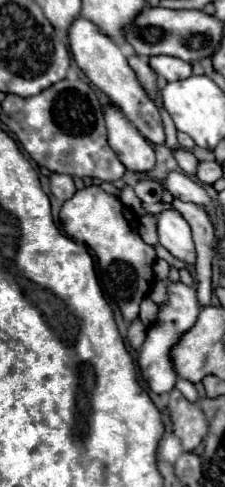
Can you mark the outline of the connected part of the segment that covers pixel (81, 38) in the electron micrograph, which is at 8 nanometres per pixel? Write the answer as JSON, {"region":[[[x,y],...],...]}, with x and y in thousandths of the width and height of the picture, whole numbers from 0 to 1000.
{"region":[[[351,33],[324,41],[307,53],[307,103],[342,127],[342,136],[387,152],[387,160],[484,197],[502,214],[520,214],[547,234],[618,263],[618,271],[680,296],[733,296],[733,271],[724,271],[724,251],[707,238],[707,222],[689,209],[644,193],[627,172],[600,160],[600,148],[573,140],[564,119],[547,107],[520,99],[520,90],[458,70],[404,41]]]}

